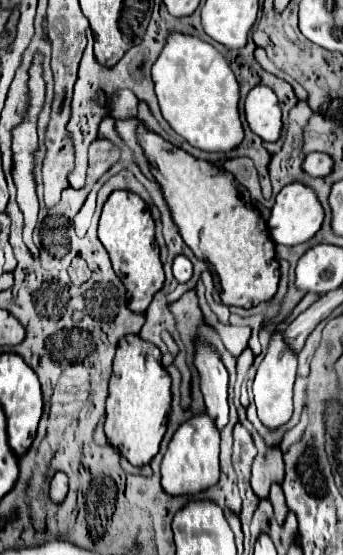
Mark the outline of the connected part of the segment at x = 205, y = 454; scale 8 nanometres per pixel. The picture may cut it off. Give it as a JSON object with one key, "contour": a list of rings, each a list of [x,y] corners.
{"contour":[[[201,412],[177,428],[163,456],[161,476],[163,476],[161,478],[163,490],[173,496],[197,494],[217,484],[219,480],[219,430],[215,428],[215,424],[211,424],[211,416]]]}

